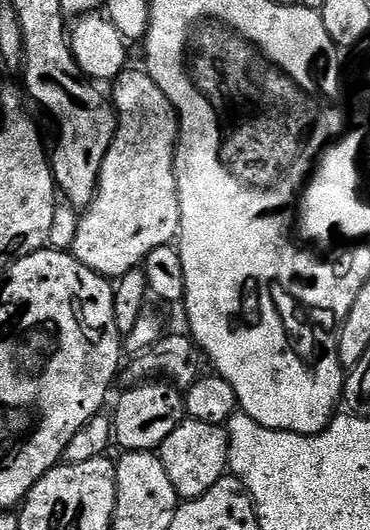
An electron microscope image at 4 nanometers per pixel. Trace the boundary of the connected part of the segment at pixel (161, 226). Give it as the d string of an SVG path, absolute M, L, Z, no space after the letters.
M124 68L111 87L111 104L117 115L117 134L103 159L101 184L97 187L95 199L80 214L81 222L73 233L71 252L79 263L83 263L83 267L101 277L116 279L127 275L127 271L144 266L145 260L156 248L170 244L180 234L179 191L173 170L179 122L171 99L144 68Z

